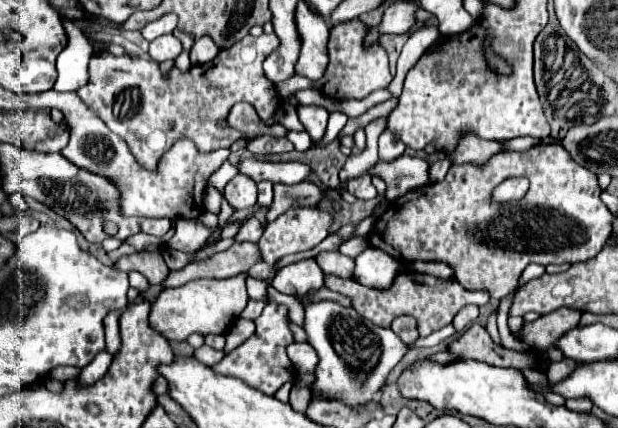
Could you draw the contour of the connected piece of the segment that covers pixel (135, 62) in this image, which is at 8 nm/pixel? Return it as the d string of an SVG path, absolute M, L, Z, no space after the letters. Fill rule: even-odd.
M262 34L260 38L246 36L230 48L222 48L212 68L192 66L186 72L172 68L168 78L160 76L154 60L132 58L128 54L118 58L108 52L96 52L88 64L88 84L78 88L76 94L90 110L96 110L100 120L104 120L114 134L128 138L128 148L144 168L156 170L162 154L180 138L192 140L200 152L230 148L234 140L242 138L242 134L230 126L226 126L226 130L218 126L220 120L226 122L236 102L252 102L258 116L266 124L272 124L272 114L280 98L274 84L264 76L262 62L274 48L278 48L276 34ZM136 106L140 106L137 112ZM128 114L134 115L128 118Z

